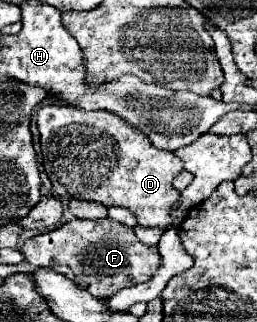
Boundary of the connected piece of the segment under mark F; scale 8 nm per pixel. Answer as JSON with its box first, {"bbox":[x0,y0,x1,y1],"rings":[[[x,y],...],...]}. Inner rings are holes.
{"bbox":[20,218,162,300],"rings":[[[108,218],[66,222],[52,232],[28,238],[22,246],[22,252],[26,254],[26,264],[20,266],[22,272],[28,272],[30,268],[34,270],[38,266],[48,266],[100,300],[110,298],[126,286],[148,282],[162,262],[156,246],[142,244],[134,236],[132,228]]]}

